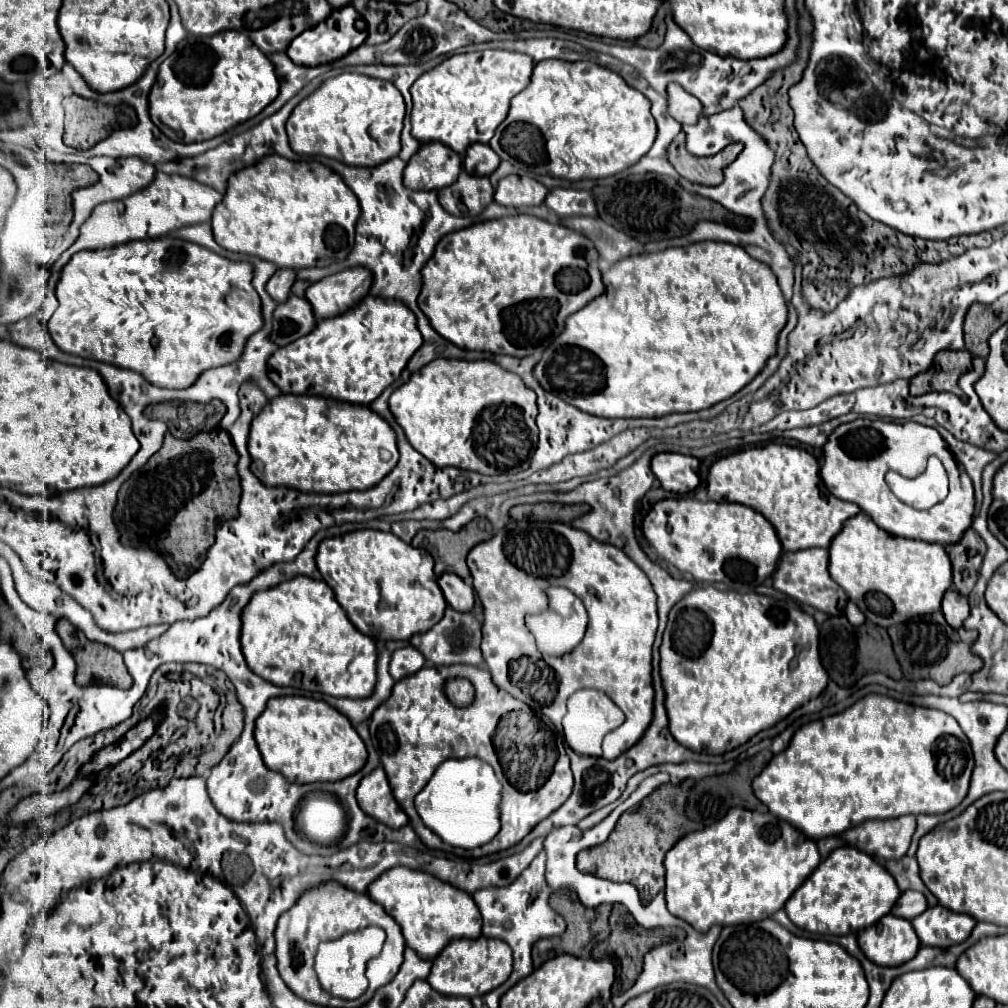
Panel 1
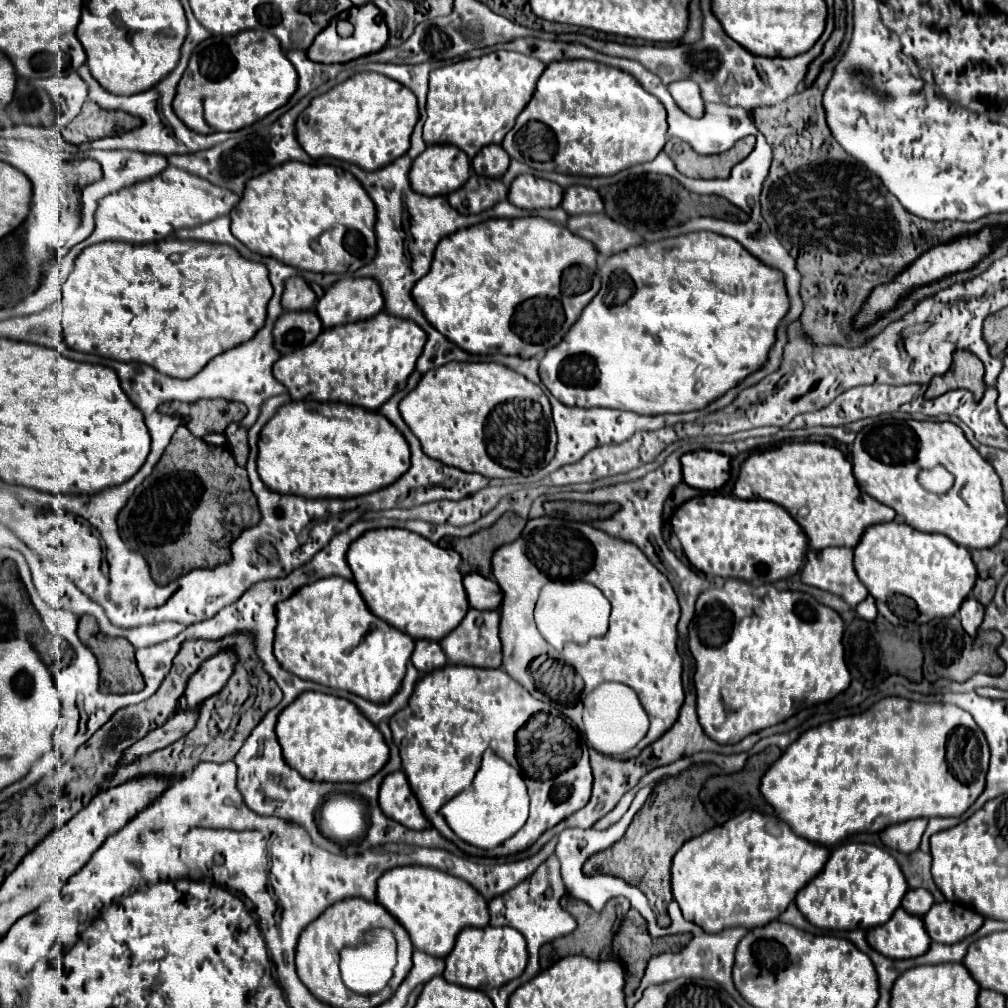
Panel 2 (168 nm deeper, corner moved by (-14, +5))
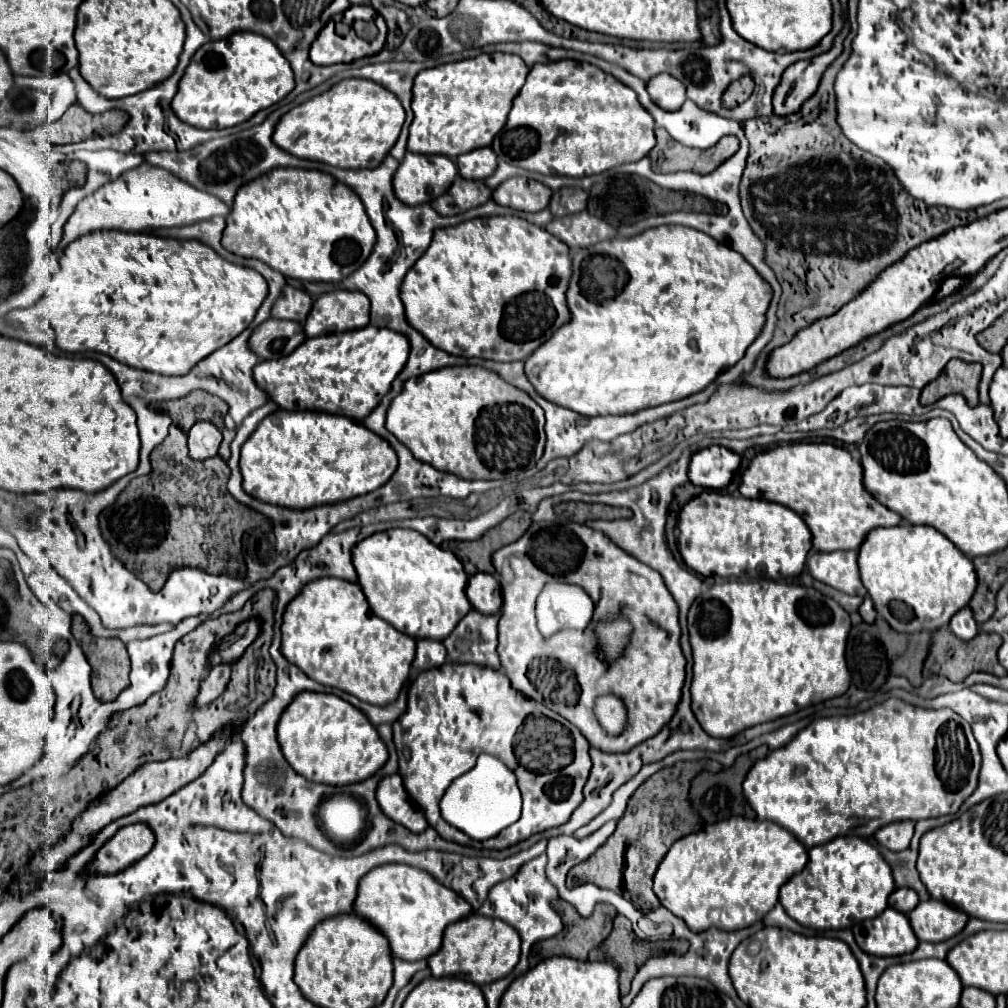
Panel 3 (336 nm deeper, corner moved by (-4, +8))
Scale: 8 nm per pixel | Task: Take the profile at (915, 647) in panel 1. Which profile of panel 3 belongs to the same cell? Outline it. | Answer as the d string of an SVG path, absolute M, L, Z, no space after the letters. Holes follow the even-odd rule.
M938 629L934 631L934 641L930 647L930 655L924 663L924 675L942 675L954 683L962 683L970 673L974 671L986 671L992 675L1006 675L1006 669L998 663L998 647L1002 645L1002 639L994 633L978 633L970 643L958 641L950 633L950 629Z

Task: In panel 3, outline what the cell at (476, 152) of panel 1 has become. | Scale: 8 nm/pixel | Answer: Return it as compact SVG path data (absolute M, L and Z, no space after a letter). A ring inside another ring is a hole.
M490 147L474 149L474 153L466 153L458 157L456 167L462 177L482 181L482 179L488 179L496 171L496 155Z

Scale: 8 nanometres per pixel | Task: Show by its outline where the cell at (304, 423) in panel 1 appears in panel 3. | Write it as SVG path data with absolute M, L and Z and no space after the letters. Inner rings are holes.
M274 411L242 445L242 489L264 503L310 509L348 501L382 487L396 471L396 453L362 423L318 411Z

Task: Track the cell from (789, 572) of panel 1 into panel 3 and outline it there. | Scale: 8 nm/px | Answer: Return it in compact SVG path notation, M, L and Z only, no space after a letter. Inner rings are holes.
M810 551L808 569L814 579L838 591L866 597L866 589L860 581L860 571L858 571L858 553Z

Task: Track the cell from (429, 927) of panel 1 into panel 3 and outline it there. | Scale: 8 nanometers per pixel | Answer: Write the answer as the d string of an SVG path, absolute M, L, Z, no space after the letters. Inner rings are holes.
M382 865L362 877L354 901L354 913L370 921L370 925L388 939L392 957L418 961L434 955L442 945L444 929L452 921L470 915L472 909L462 897L458 897L458 893L444 889L444 885L426 871L408 865Z

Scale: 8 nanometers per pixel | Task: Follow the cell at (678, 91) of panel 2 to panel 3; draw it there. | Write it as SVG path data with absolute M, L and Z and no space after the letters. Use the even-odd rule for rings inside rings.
M660 73L660 75L652 77L646 83L646 91L648 91L650 99L666 111L680 109L680 105L686 101L684 85L676 77L670 77L668 73Z

